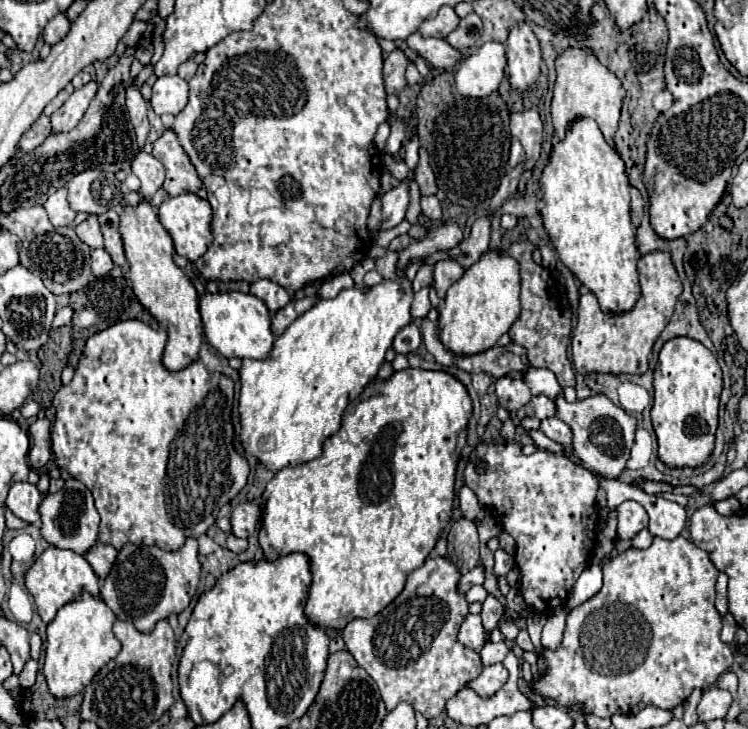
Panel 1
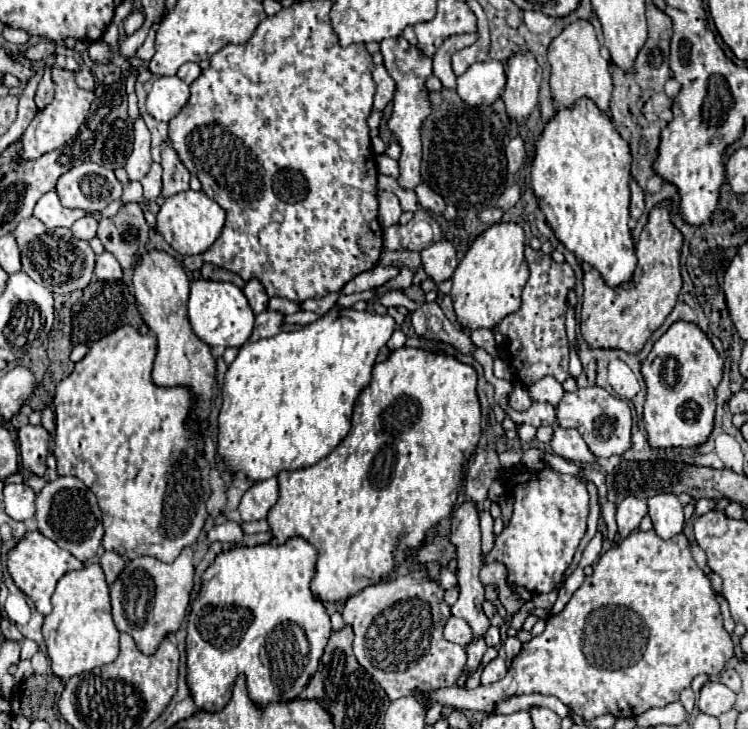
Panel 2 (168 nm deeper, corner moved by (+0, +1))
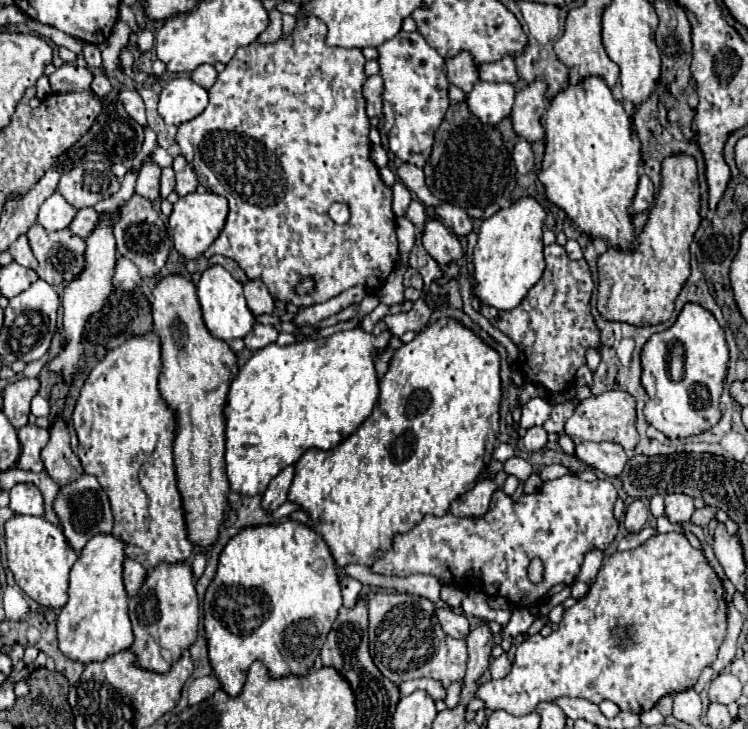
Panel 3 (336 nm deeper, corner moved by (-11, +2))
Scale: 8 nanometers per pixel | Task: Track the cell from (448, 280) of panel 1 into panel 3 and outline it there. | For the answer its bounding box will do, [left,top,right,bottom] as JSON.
[422,220,464,266]

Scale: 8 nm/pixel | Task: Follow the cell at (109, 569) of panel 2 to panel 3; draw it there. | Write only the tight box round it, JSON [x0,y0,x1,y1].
[124,558,146,596]

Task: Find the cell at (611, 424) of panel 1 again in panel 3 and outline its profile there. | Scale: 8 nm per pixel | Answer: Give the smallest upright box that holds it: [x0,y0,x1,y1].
[566,390,638,454]

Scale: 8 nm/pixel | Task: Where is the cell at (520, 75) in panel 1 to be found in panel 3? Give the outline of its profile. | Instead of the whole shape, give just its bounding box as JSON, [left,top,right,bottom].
[512,78,548,142]

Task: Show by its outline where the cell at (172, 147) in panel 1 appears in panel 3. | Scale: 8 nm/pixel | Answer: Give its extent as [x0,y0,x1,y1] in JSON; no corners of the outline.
[172,156,198,196]

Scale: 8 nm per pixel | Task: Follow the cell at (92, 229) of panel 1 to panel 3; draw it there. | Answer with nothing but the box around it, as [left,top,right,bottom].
[70,208,100,238]

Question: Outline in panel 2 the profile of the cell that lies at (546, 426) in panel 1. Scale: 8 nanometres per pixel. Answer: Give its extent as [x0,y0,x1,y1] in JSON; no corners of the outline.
[551,427,597,463]

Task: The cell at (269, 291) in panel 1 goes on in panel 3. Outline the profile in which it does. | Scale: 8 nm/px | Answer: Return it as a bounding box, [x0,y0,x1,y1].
[244,280,276,316]

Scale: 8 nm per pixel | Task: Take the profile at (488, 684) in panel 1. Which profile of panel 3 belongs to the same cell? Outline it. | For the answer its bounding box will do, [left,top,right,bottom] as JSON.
[490,654,510,680]

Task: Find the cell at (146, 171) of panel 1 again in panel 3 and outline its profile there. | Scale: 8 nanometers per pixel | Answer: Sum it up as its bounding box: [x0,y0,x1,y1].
[160,168,176,198]

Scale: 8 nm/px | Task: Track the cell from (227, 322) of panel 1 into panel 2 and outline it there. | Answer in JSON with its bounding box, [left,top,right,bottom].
[187,279,255,347]

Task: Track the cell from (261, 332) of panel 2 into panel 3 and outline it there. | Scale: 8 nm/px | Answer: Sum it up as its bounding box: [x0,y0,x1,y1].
[244,324,278,350]

